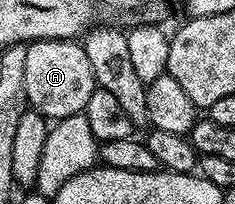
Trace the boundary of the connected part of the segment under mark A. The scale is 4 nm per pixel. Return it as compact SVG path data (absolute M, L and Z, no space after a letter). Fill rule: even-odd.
M46 39L28 45L26 99L29 106L45 119L58 122L67 116L83 113L86 103L90 103L90 95L94 95L97 87L94 67L90 67L90 59L86 59L86 51L79 40Z

